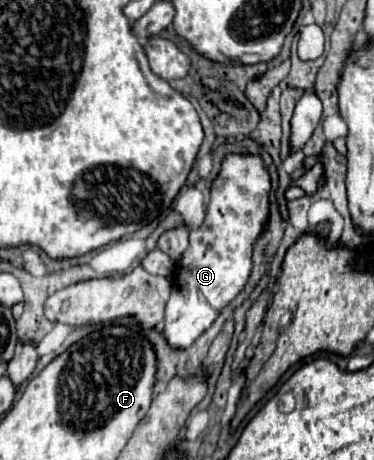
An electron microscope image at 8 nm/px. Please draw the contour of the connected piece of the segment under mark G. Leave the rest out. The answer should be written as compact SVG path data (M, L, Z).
M231 154L225 158L223 168L213 182L211 202L207 206L207 218L199 230L191 230L189 234L189 250L179 258L173 276L171 298L165 306L165 326L163 336L173 348L189 348L219 316L219 312L243 290L249 274L251 274L251 248L255 238L261 234L267 216L269 216L269 190L271 182L263 168L263 160L259 156L237 156Z

